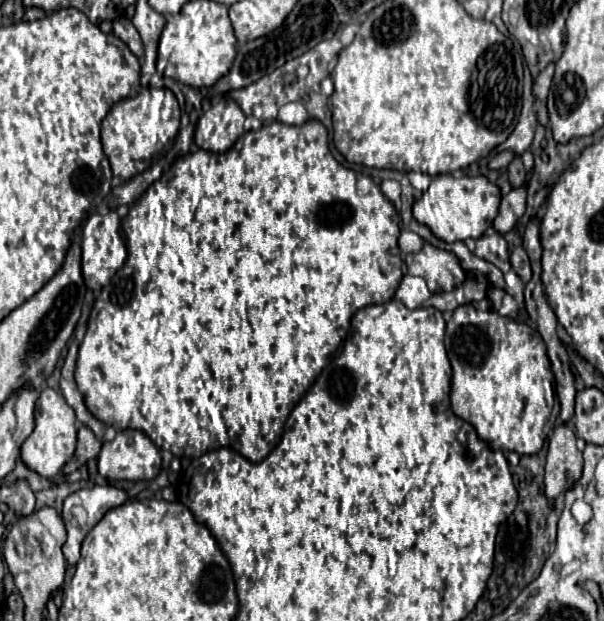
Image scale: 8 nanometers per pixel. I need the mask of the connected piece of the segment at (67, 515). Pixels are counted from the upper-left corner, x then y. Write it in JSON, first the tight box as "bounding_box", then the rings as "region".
{"bounding_box":[62,485,126,565],"region":[[[94,485],[90,489],[74,491],[66,497],[62,507],[62,519],[68,531],[68,539],[62,547],[70,565],[80,559],[80,545],[88,531],[104,517],[106,511],[126,501],[126,493],[112,485]]]}

